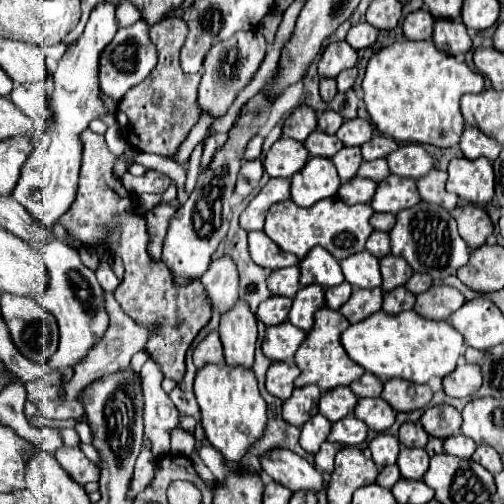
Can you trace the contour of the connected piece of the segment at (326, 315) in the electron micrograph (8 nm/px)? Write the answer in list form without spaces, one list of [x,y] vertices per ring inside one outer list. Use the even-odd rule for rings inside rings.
[[[321,307],[315,313],[315,325],[307,333],[305,341],[299,345],[299,349],[295,353],[295,363],[301,369],[301,375],[295,379],[295,387],[317,385],[321,391],[329,391],[339,385],[349,385],[365,373],[365,369],[361,365],[357,365],[355,361],[349,359],[349,355],[345,353],[345,349],[341,345],[341,333],[347,327],[349,327],[349,321],[339,311]]]

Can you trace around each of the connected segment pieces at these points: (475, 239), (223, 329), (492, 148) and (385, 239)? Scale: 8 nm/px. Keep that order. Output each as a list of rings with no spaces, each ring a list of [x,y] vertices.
[[[475,205],[455,207],[451,211],[451,215],[457,219],[459,235],[469,245],[469,249],[481,247],[485,243],[485,239],[493,233],[493,223],[481,207],[475,207]]]
[[[237,301],[229,313],[221,315],[219,335],[225,349],[225,363],[229,367],[251,369],[255,361],[257,319],[245,301]]]
[[[465,125],[463,137],[459,141],[459,147],[461,147],[461,151],[463,151],[463,155],[467,159],[487,157],[489,161],[495,161],[499,151],[501,151],[501,145],[495,139],[487,137],[477,127],[471,127],[471,125]]]
[[[373,231],[371,237],[367,239],[367,247],[365,247],[371,255],[375,255],[377,259],[385,257],[389,253],[389,233],[385,231]]]

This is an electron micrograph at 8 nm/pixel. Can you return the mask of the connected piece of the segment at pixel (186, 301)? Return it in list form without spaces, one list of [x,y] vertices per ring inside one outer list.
[[[87,129],[81,135],[81,141],[83,141],[83,163],[79,173],[77,197],[69,207],[69,211],[59,221],[69,233],[73,233],[87,247],[95,245],[111,247],[109,243],[111,231],[115,227],[121,229],[117,255],[123,259],[124,277],[114,297],[123,307],[123,311],[139,325],[155,325],[155,323],[159,325],[159,329],[147,343],[147,353],[161,365],[165,377],[179,383],[185,375],[185,353],[193,343],[193,339],[197,337],[197,333],[211,319],[211,303],[203,291],[201,281],[189,283],[187,287],[175,287],[173,277],[165,267],[165,263],[163,261],[153,263],[149,259],[147,253],[149,233],[145,217],[135,213],[139,201],[135,197],[131,199],[131,193],[113,175],[115,155],[107,149],[105,137]]]

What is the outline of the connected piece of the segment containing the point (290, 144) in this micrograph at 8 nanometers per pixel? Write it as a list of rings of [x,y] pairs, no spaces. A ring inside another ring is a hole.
[[[281,137],[269,149],[263,167],[269,177],[293,177],[297,171],[301,171],[301,167],[305,167],[307,159],[309,153],[303,143],[289,137]]]

